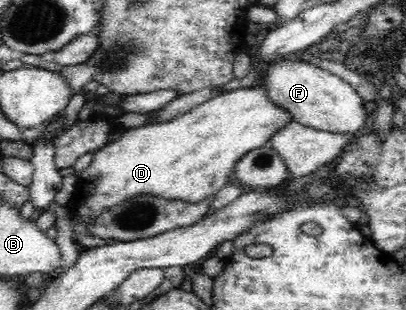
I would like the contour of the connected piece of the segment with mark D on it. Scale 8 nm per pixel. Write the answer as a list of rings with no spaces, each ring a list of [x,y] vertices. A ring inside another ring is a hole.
[[[257,85],[220,94],[177,119],[129,128],[118,140],[95,151],[89,166],[79,172],[71,202],[74,208],[72,218],[87,224],[97,215],[119,206],[125,199],[141,194],[199,204],[230,183],[229,177],[240,157],[248,154],[249,151],[263,147],[281,127],[291,120],[290,114],[281,110],[273,100],[269,99],[265,88]]]

